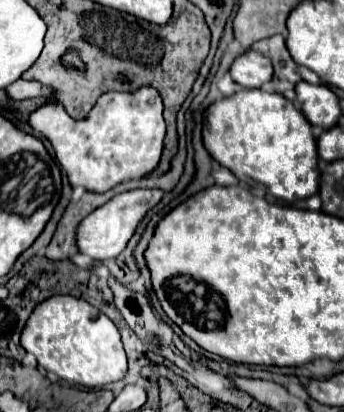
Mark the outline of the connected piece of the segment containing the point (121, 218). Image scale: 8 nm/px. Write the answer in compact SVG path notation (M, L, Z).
M133 189L127 193L115 195L109 203L95 209L91 215L87 215L81 221L81 225L77 229L79 251L89 255L91 259L97 259L97 261L115 259L127 247L129 239L135 235L135 231L137 231L139 223L143 221L143 217L147 215L147 211L151 207L155 207L161 199L163 199L161 189Z

